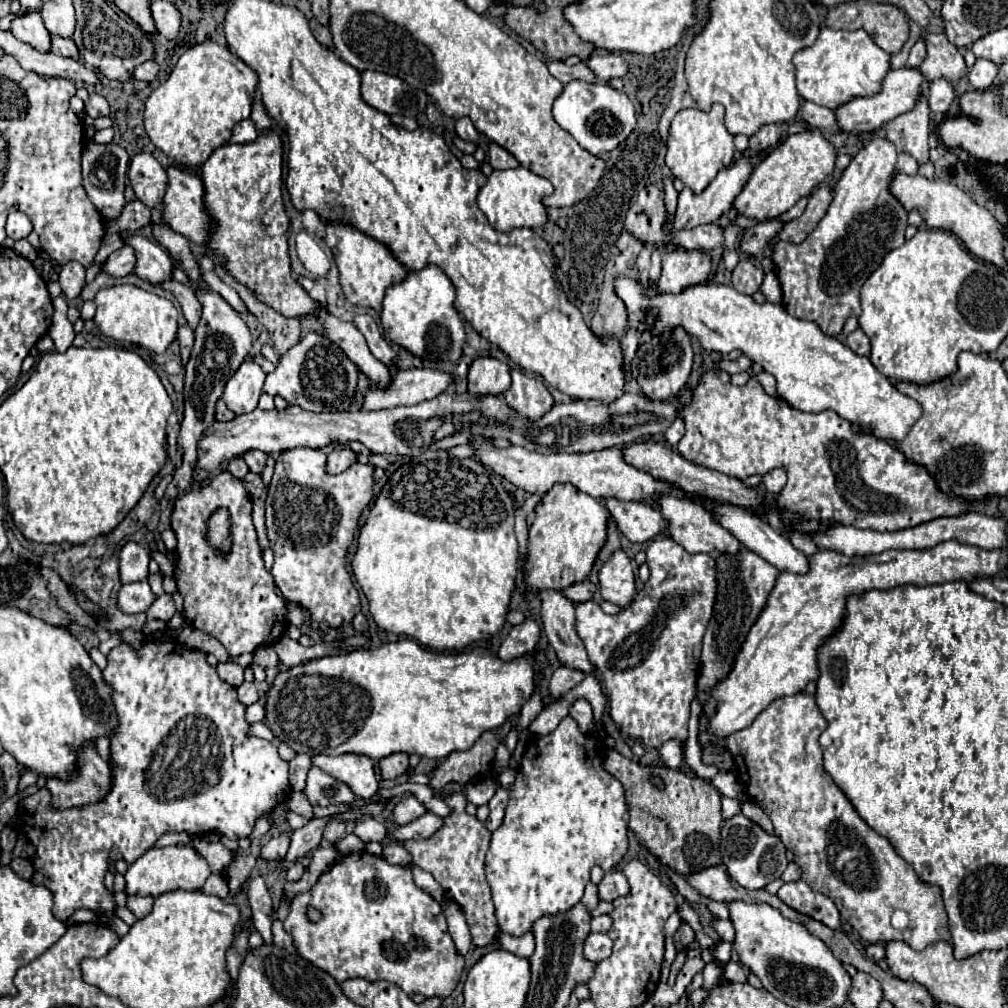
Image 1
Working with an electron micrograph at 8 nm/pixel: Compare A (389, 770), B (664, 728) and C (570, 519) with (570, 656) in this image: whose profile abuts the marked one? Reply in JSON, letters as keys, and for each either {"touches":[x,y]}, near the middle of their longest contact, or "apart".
{"A":"apart","B":{"touches":[581,639]},"C":{"touches":[549,588]}}

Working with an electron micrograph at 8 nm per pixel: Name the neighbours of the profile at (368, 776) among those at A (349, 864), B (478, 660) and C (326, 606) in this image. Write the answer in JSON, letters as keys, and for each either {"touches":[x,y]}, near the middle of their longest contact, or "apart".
{"A":"apart","B":{"touches":[345,753]},"C":"apart"}

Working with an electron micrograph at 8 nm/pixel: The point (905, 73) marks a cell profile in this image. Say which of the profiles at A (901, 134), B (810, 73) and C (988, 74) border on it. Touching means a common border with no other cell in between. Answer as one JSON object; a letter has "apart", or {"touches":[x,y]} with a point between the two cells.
{"A":{"touches":[905,111]},"B":{"touches":[865,96]},"C":"apart"}

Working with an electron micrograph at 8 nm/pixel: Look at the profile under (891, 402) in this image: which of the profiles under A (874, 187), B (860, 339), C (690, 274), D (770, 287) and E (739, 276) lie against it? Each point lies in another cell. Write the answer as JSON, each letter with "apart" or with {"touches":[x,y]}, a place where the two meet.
{"A":{"touches":[807,320]},"B":{"touches":[854,351]},"C":{"touches":[682,290]},"D":{"touches":[773,302]},"E":{"touches":[740,292]}}

